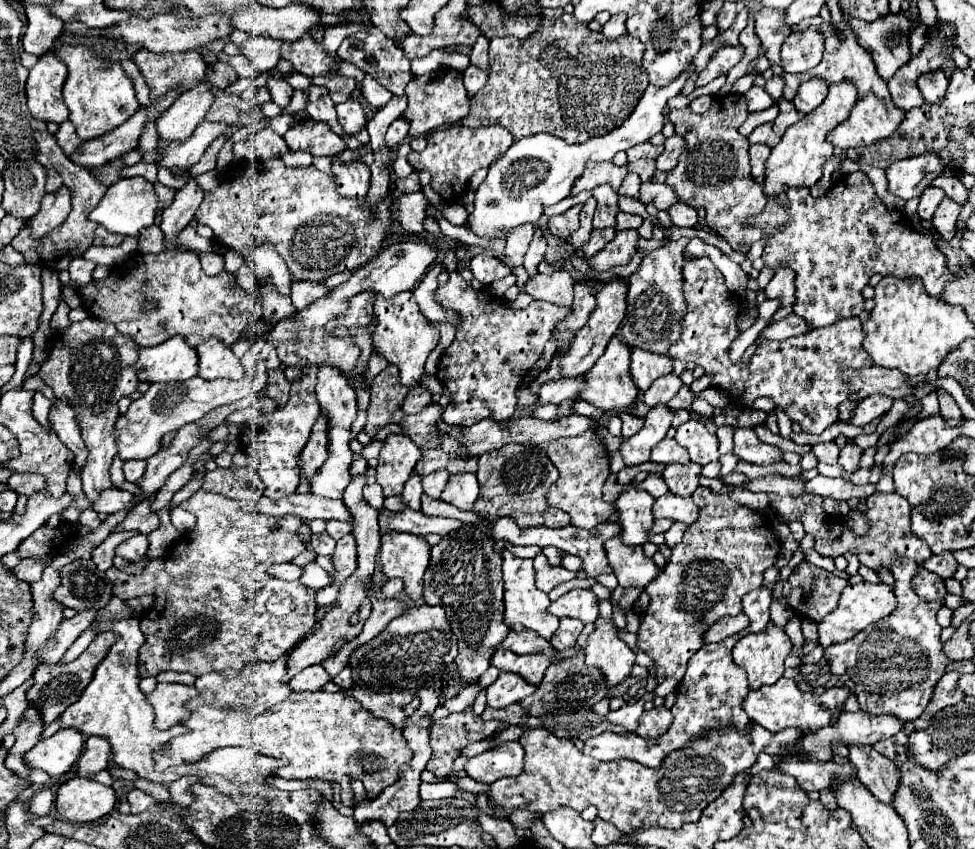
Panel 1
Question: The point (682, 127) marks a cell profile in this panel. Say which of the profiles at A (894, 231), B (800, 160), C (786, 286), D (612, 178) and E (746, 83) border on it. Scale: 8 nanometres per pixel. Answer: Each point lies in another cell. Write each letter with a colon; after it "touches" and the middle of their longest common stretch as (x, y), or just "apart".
A: touches (756, 215)
B: touches (763, 192)
C: apart
D: apart
E: touches (737, 93)

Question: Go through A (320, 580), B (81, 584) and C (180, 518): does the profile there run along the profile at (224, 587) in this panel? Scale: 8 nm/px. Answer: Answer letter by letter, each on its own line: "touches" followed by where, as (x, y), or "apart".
A: touches (307, 587)
B: touches (111, 583)
C: touches (193, 515)

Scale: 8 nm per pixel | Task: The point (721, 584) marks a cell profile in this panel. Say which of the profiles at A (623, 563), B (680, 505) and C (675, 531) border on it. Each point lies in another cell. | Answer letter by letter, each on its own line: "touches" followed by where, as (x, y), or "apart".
A: touches (654, 579)
B: touches (698, 511)
C: touches (681, 537)

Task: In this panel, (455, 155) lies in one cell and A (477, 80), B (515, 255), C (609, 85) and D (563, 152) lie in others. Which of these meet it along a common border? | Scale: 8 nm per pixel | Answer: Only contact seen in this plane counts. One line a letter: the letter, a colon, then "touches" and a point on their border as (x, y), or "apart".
A: apart
B: apart
C: touches (490, 125)
D: touches (500, 155)

